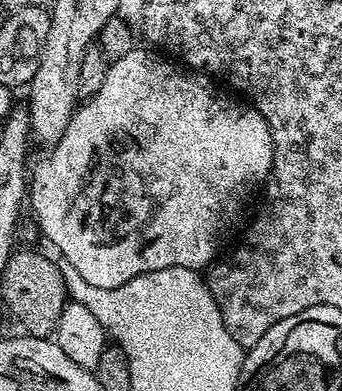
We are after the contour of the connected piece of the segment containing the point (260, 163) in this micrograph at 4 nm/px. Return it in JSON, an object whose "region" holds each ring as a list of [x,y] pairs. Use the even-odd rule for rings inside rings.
{"region":[[[131,50],[125,57],[108,66],[105,85],[101,85],[101,89],[97,89],[93,98],[86,100],[71,116],[63,136],[48,150],[51,152],[40,161],[39,168],[36,171],[34,168],[33,182],[29,187],[29,211],[35,214],[44,237],[67,258],[66,266],[68,268],[71,266],[70,270],[74,274],[85,277],[85,281],[95,283],[98,287],[123,285],[125,281],[141,273],[166,267],[180,267],[182,263],[201,263],[205,267],[211,260],[213,241],[217,241],[219,234],[227,228],[229,217],[235,216],[237,201],[250,198],[245,186],[261,183],[260,176],[267,172],[269,154],[275,150],[269,125],[254,107],[250,105],[242,107],[237,100],[222,95],[211,84],[213,79],[210,74],[200,73],[195,69],[184,70],[170,58],[151,51]]]}

